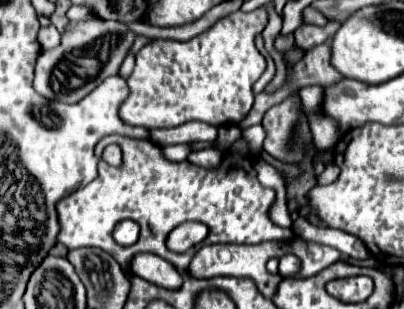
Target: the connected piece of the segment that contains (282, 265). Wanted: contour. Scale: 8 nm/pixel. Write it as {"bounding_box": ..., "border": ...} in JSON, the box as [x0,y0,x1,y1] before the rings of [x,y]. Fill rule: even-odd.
{"bounding_box":[279,253,299,278],"border":[[[285,253],[279,257],[279,275],[283,278],[291,277],[299,271],[299,259],[293,253]]]}

